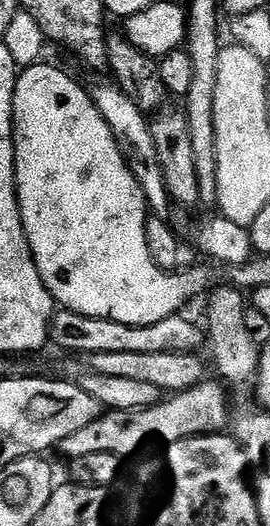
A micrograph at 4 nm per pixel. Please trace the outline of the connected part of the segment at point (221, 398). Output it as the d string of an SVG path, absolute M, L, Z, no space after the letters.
M202 381L194 388L173 393L155 406L143 406L140 410L105 409L100 417L86 424L86 428L70 432L70 436L60 441L58 450L68 460L89 452L114 452L120 459L128 460L131 454L138 453L151 442L181 442L183 438L198 438L202 434L223 431L230 422L230 401L225 387L219 381L216 382Z

